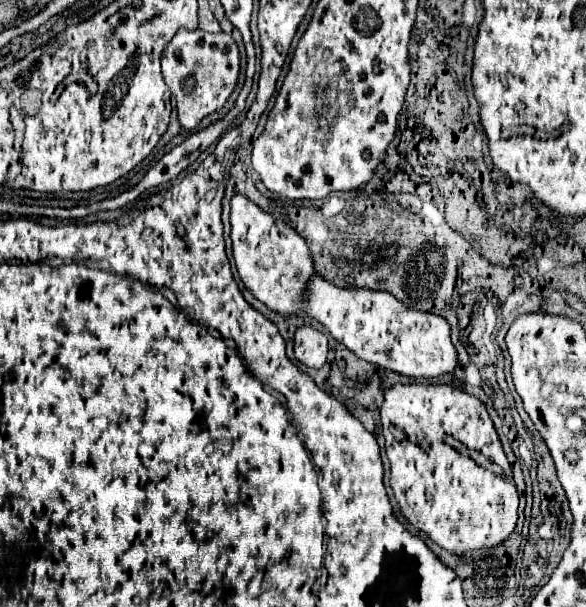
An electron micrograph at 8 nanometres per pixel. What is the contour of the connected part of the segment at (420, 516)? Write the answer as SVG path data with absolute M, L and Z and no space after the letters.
M395 384L383 394L381 424L391 462L391 488L403 516L435 544L453 554L499 546L515 530L519 496L485 404L451 384Z

